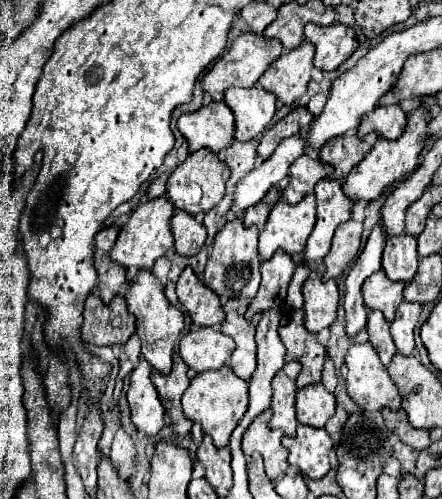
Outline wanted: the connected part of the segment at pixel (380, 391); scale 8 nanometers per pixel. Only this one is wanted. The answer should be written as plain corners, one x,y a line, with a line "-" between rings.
369,342
365,344
353,344
345,356
345,388
347,394
359,404
361,410
383,410
383,408
391,408
391,410
399,410
401,408
401,400
399,400
399,392
395,388
395,384
391,382
391,378
387,376
387,368
381,364
375,348
371,348

